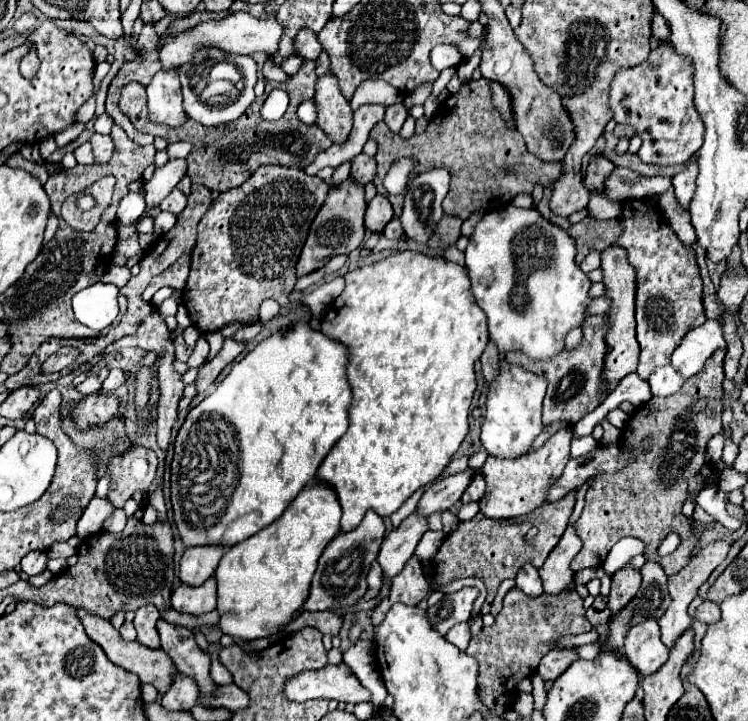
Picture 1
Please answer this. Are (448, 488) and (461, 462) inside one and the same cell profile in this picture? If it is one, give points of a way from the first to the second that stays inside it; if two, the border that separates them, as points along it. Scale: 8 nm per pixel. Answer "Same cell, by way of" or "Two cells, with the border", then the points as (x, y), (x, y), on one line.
Two cells, with the border (436, 482), (446, 479), (451, 475), (462, 473), (463, 471), (466, 471), (468, 468)

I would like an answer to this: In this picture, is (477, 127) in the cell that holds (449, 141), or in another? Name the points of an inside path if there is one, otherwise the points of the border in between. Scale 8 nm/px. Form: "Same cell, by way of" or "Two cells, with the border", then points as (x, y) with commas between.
Same cell, by way of (449, 143)

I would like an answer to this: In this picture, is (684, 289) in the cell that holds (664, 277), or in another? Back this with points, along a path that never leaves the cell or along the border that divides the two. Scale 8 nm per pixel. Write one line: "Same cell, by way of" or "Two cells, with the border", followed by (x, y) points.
Same cell, by way of (669, 287)

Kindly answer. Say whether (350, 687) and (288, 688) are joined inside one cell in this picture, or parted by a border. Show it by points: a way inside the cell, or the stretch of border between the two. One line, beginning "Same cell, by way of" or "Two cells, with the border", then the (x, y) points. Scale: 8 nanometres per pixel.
Same cell, by way of (295, 691)

